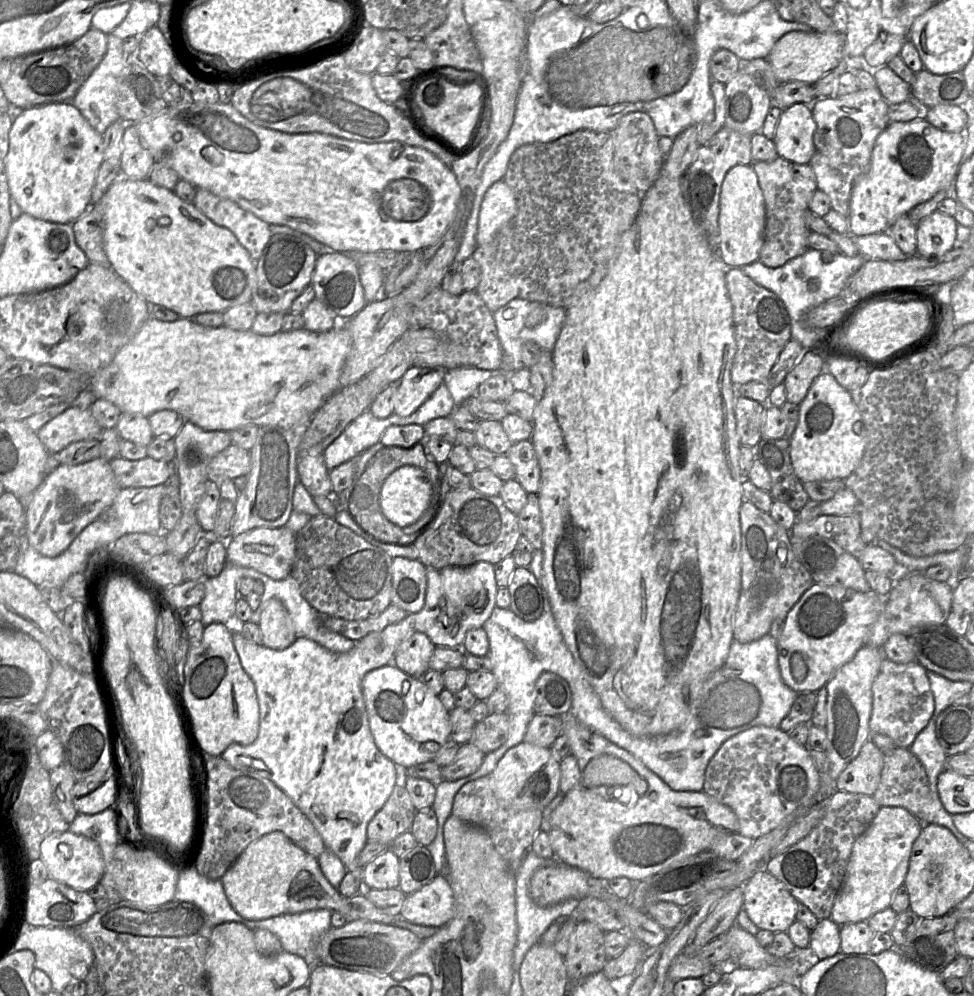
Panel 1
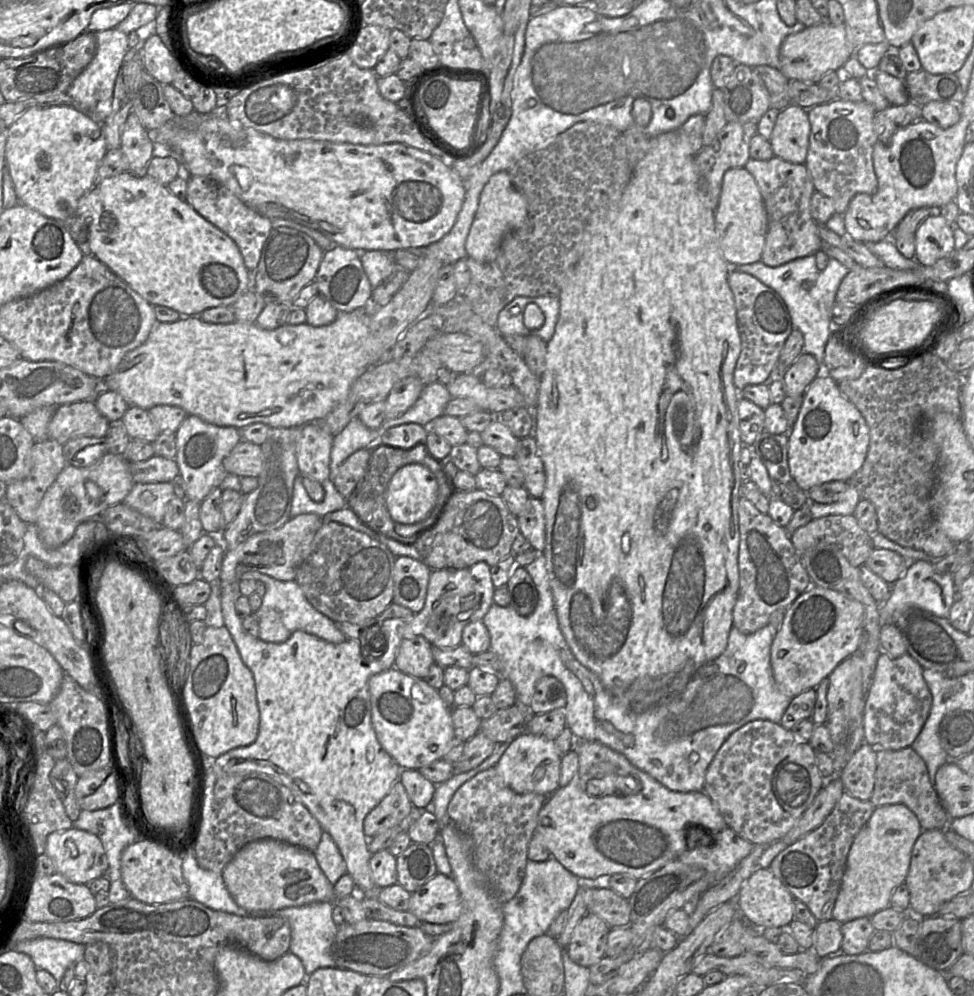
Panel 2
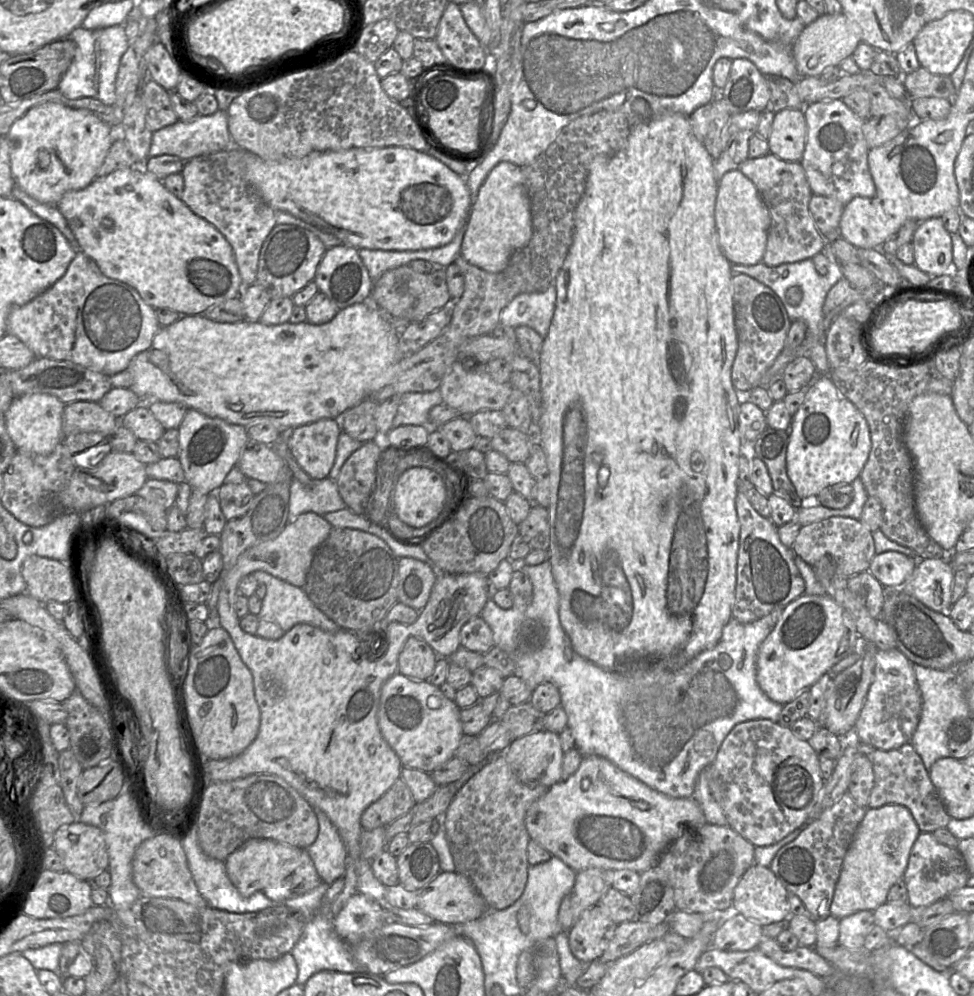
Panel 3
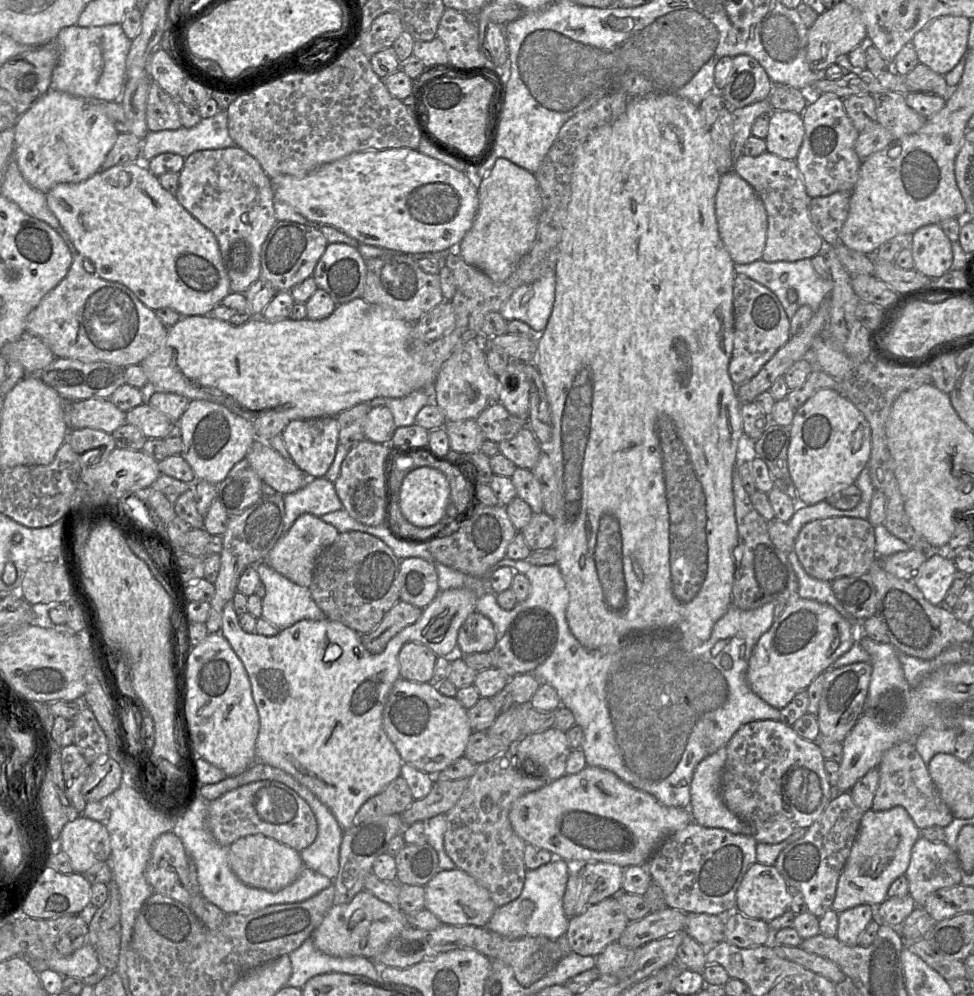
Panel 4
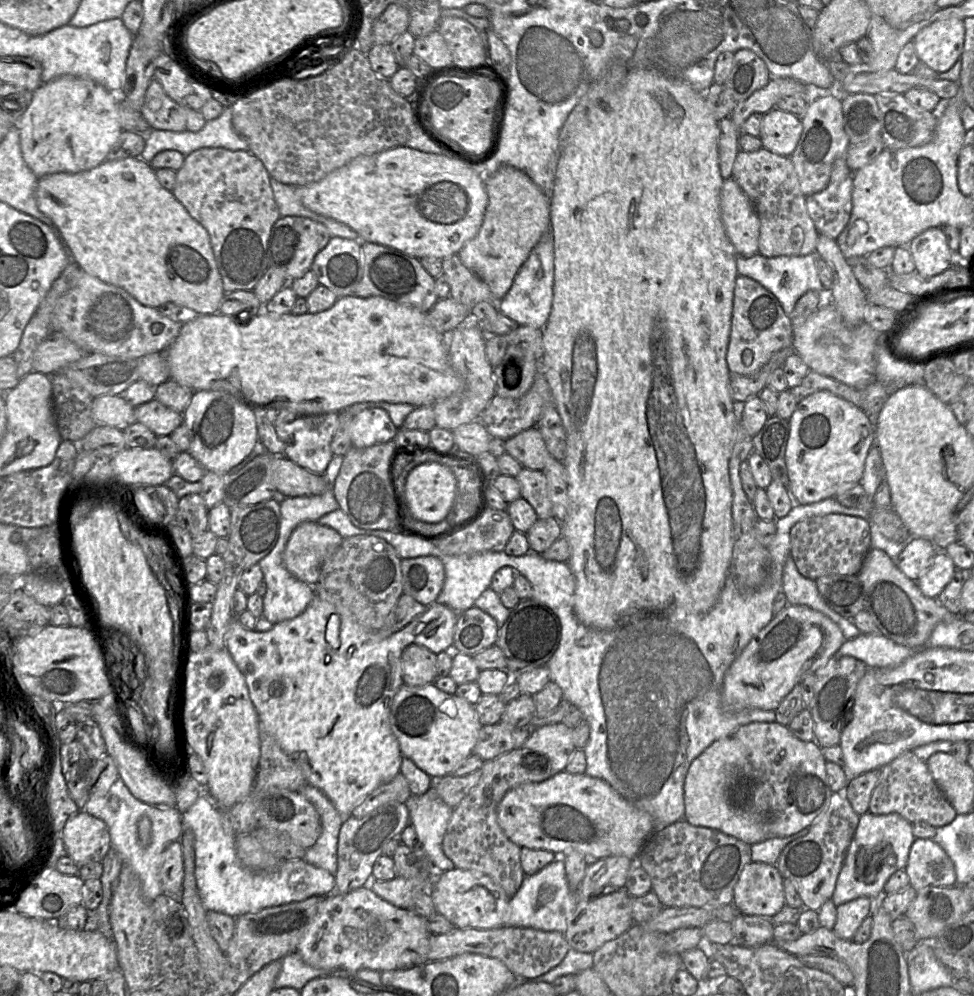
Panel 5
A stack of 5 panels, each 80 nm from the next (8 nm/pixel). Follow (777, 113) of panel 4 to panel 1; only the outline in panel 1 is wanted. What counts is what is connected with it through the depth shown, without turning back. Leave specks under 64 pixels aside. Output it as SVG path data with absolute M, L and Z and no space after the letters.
M795 103L782 111L773 142L777 154L793 163L809 164L814 154L816 122L811 105Z

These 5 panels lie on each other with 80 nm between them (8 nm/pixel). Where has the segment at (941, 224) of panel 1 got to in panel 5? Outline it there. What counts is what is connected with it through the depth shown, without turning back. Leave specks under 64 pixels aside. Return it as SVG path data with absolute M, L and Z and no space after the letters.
M932 227L909 244L915 270L925 276L935 276L951 266L952 250L949 248L945 234L939 227Z

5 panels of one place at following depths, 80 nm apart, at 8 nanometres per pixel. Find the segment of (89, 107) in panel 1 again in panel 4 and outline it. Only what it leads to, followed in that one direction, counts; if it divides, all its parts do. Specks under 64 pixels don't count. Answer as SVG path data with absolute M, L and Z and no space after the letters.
M75 24L61 29L54 39L59 59L52 73L50 89L109 102L119 100L126 83L126 59L131 42L121 24L95 27Z

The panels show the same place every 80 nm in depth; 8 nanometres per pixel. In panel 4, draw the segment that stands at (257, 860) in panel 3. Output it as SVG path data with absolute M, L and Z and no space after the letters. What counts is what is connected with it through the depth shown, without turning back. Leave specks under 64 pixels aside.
M261 834L244 836L234 841L228 847L228 863L242 883L271 892L291 884L304 868L298 851Z

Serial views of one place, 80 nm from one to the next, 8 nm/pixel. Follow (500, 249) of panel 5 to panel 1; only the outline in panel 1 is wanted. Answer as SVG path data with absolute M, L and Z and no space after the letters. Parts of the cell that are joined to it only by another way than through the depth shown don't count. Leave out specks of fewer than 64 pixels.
M504 180L493 183L486 191L479 213L477 246L488 244L496 232L517 213L517 202Z

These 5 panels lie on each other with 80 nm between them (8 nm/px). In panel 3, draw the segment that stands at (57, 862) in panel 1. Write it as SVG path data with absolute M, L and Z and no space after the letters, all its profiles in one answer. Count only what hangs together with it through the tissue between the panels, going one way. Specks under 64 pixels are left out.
M75 821L59 827L53 835L53 848L62 859L65 871L82 880L88 880L108 869L108 853L104 836L99 828Z

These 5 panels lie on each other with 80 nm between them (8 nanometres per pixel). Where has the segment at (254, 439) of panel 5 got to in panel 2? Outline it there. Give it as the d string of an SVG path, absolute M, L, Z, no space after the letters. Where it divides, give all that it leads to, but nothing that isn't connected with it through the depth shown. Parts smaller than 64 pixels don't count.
M187 415L177 431L175 460L179 467L179 474L183 478L187 499L202 502L210 492L220 487L227 472L223 467L223 459L234 446L242 440L241 430L229 426L217 426L203 421L196 415Z

